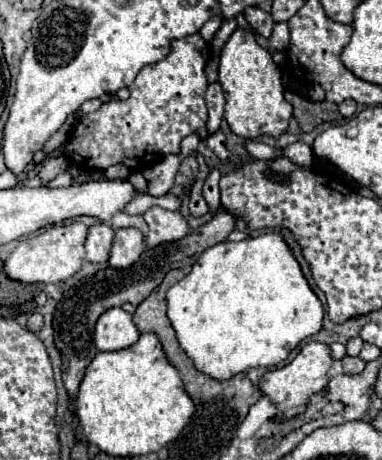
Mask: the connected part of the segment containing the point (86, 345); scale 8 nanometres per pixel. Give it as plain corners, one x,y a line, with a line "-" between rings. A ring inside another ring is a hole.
219,211
211,221
207,221
199,229
193,229
183,239
179,239
175,243
161,243
153,249
147,249
133,267
129,267
125,271
117,271
111,267
101,269
95,275
77,281
73,287
69,287
65,291
63,299
57,303
57,311
53,317
53,329
55,329
55,347
59,349
61,361
63,361
61,373
63,373
65,391
69,395
67,405
69,405
69,411
73,413
73,417
75,417
75,399
77,399
79,383
81,383
91,359
97,355
97,347
91,341
91,337
93,337
95,321
99,319
99,315
111,307
121,307
123,303
139,305
161,283
161,279
165,277
167,271
185,269
185,267
189,269
207,247
213,247
213,245
225,241
233,229
235,229
235,217
227,211

